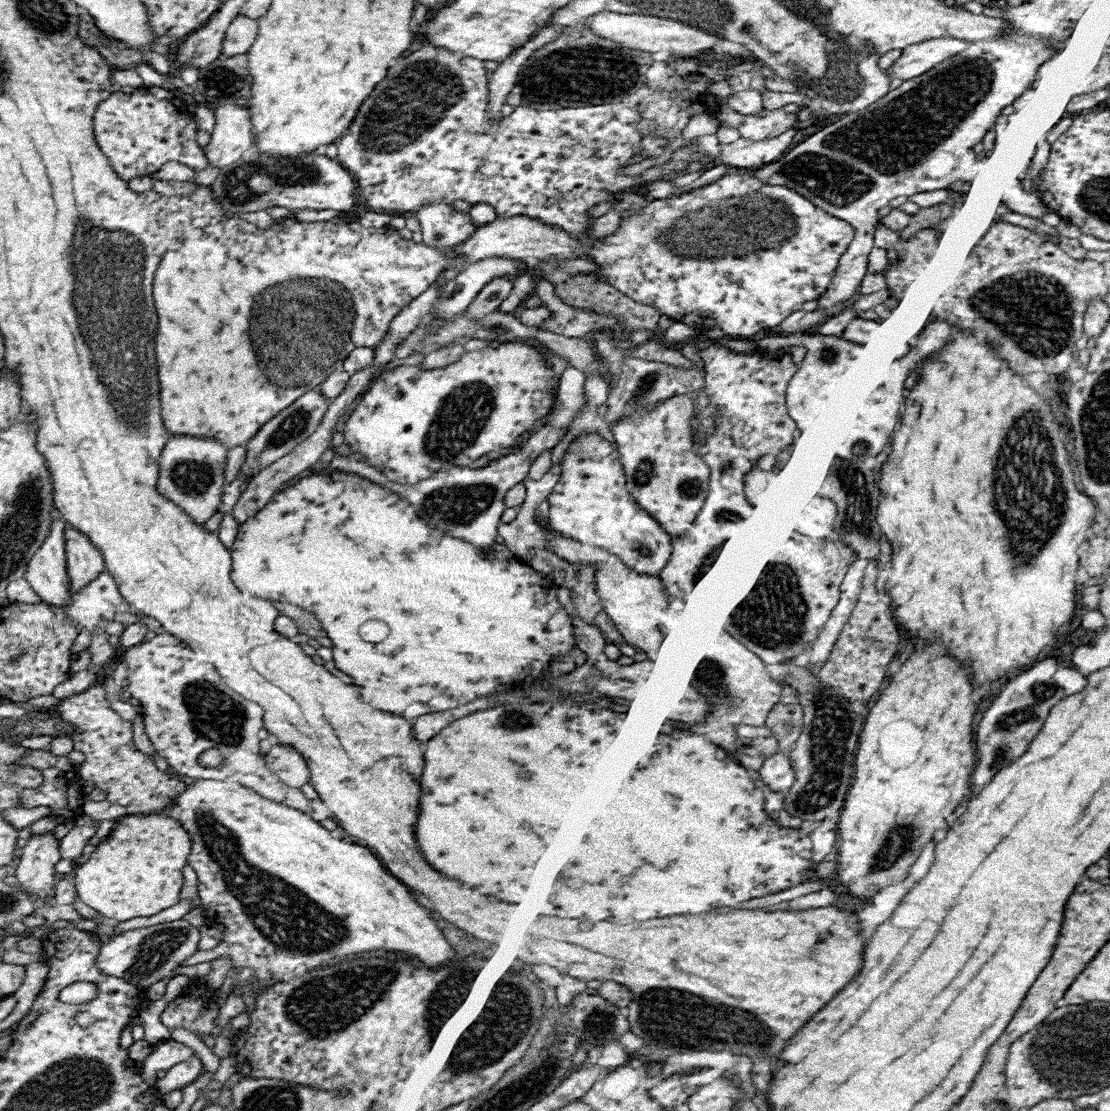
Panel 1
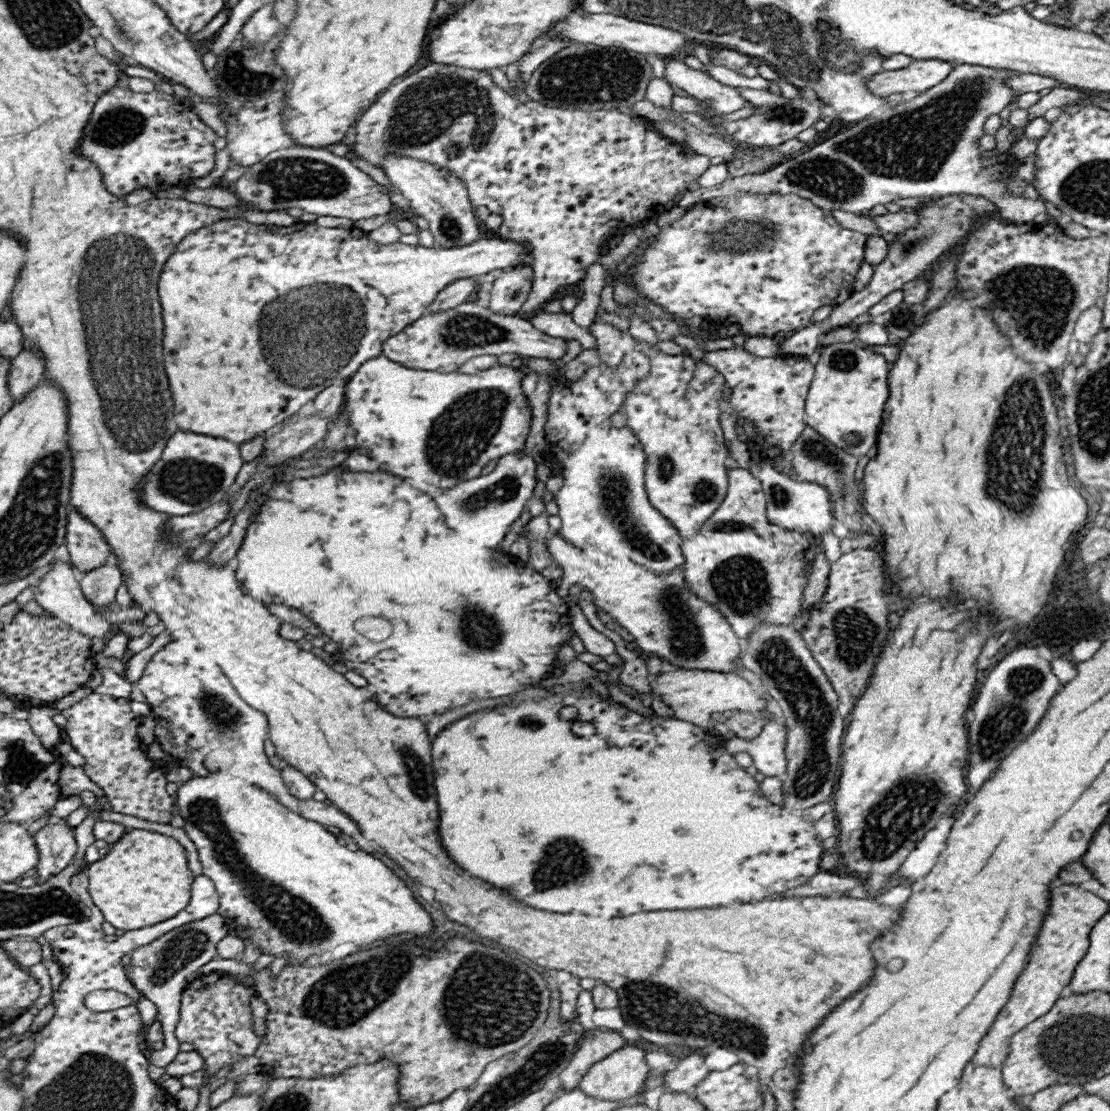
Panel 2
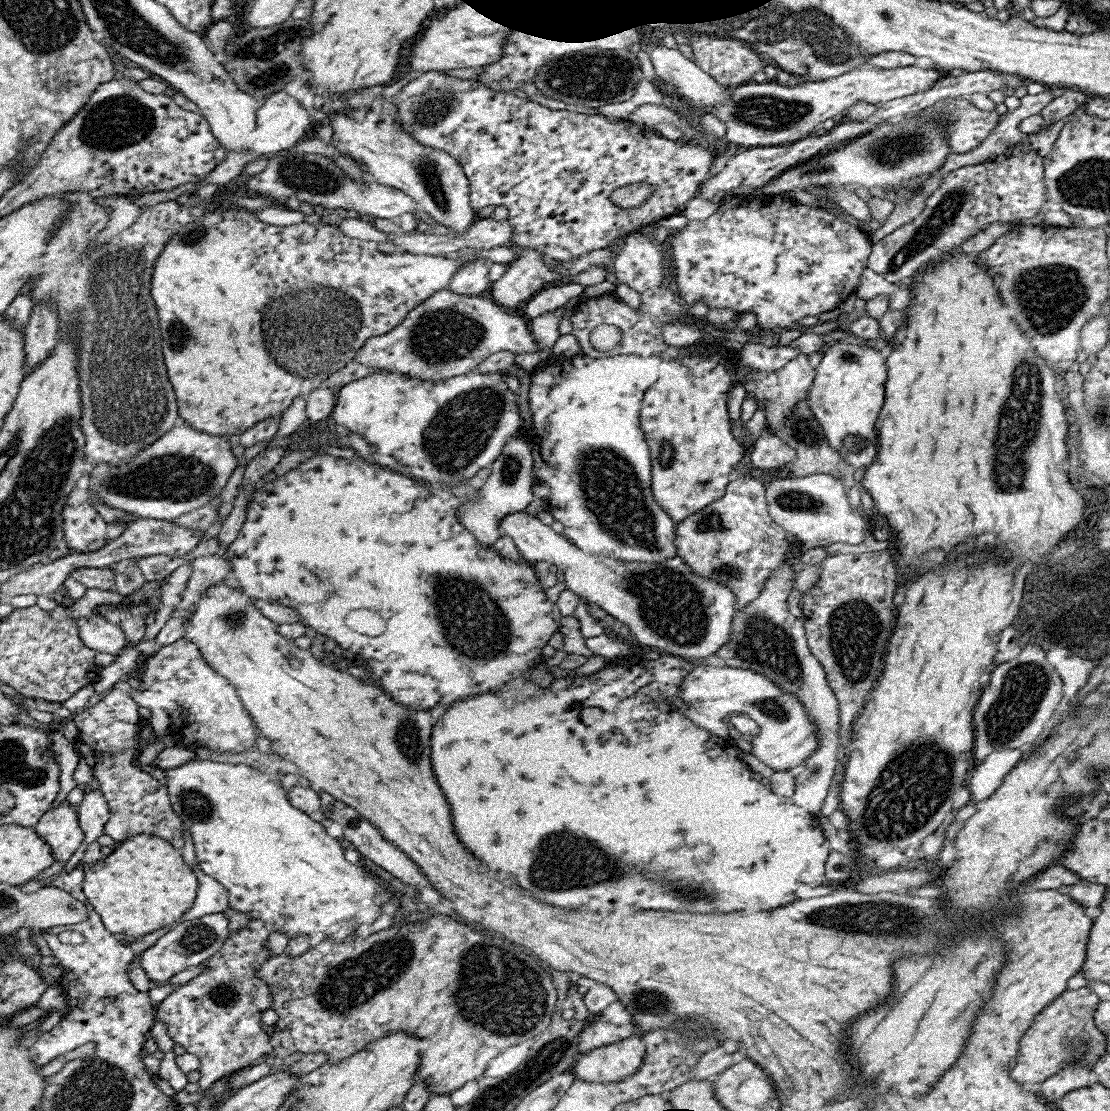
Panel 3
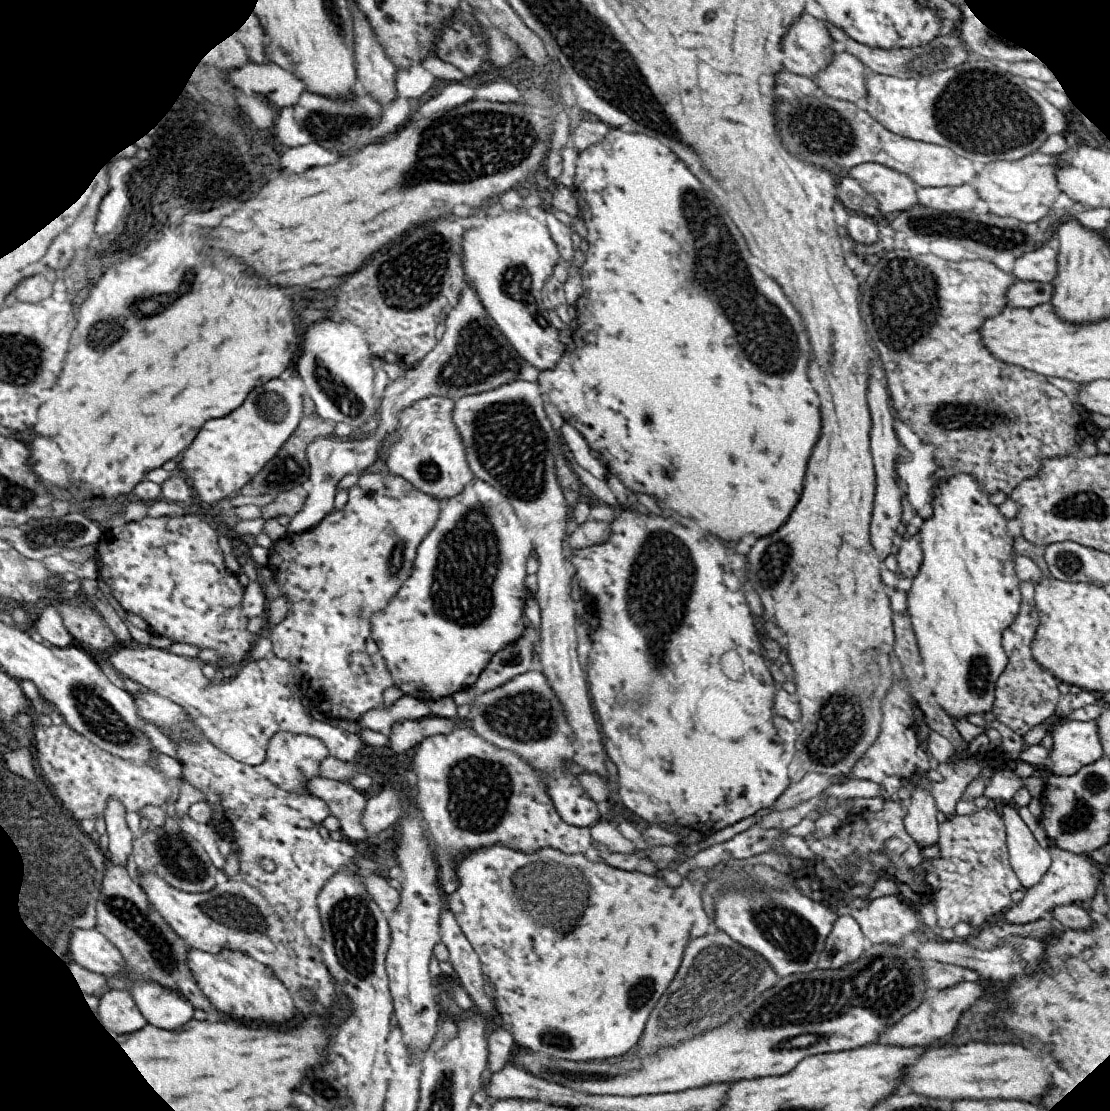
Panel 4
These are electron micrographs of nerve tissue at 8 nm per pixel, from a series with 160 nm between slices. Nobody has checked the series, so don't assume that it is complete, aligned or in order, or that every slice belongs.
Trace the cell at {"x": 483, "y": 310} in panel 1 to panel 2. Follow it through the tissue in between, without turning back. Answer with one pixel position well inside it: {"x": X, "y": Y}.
{"x": 507, "y": 294}

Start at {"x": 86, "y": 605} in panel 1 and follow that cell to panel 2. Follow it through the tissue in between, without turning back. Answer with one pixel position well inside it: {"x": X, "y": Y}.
{"x": 100, "y": 587}

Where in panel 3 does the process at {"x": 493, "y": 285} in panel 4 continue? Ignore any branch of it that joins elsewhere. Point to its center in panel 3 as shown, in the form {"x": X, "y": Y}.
{"x": 787, "y": 736}

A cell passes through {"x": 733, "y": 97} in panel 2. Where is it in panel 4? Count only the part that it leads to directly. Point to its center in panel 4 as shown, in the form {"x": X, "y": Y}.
{"x": 120, "y": 848}

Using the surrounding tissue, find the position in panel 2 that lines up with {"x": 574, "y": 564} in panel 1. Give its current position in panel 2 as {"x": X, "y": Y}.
{"x": 587, "y": 572}

